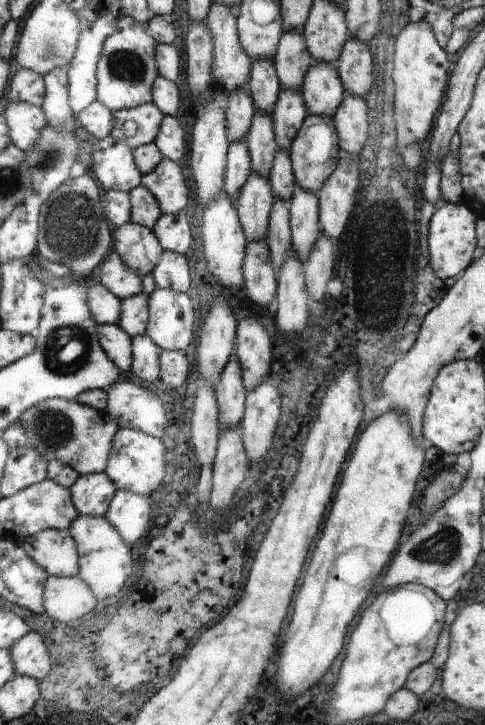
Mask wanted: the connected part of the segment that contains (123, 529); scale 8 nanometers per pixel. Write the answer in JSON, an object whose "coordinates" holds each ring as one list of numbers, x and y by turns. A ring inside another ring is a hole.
{"coordinates":[[118,490,105,517,118,530,120,536,123,536,126,544,134,544,146,532,150,520,148,498]]}

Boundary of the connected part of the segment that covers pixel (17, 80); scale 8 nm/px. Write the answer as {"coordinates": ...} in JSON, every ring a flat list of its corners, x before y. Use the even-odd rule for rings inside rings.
{"coordinates":[[22,67,12,79,9,98,10,102,30,102,41,107,46,102,46,82,43,75]]}

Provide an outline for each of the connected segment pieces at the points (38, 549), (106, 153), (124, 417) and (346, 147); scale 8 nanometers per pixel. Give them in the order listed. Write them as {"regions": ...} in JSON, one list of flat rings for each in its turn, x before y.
{"regions":[[[46,529,22,545,49,575,70,578,79,574,79,549,69,530]],[[111,134,98,139,93,145,92,158,94,162,89,168,106,191,132,190,142,184,144,174,135,163,134,149,123,140,116,140]],[[120,382,107,391,107,402,105,410,119,428,133,428,150,436,164,434,168,420,158,394,134,382]],[[345,94,343,103,333,116,340,135,340,148,350,158,356,158,368,138,368,110,363,98]]]}

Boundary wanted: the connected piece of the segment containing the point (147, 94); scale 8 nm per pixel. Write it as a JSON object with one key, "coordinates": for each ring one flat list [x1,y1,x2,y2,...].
{"coordinates":[[122,14,100,56,100,102,113,112,152,103,152,88,159,74,155,56,158,41,130,15]]}

